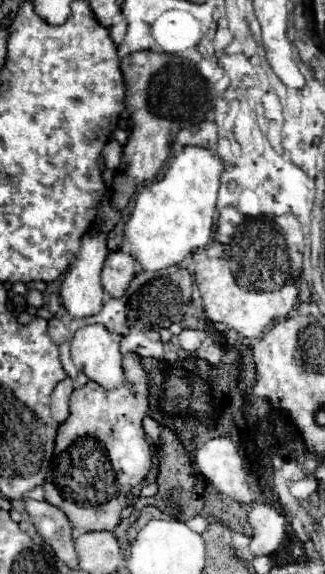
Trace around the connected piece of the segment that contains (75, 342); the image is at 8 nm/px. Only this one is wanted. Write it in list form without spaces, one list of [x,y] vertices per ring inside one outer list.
[[[102,324],[82,326],[70,342],[72,362],[102,388],[118,388],[124,382],[118,342]]]

